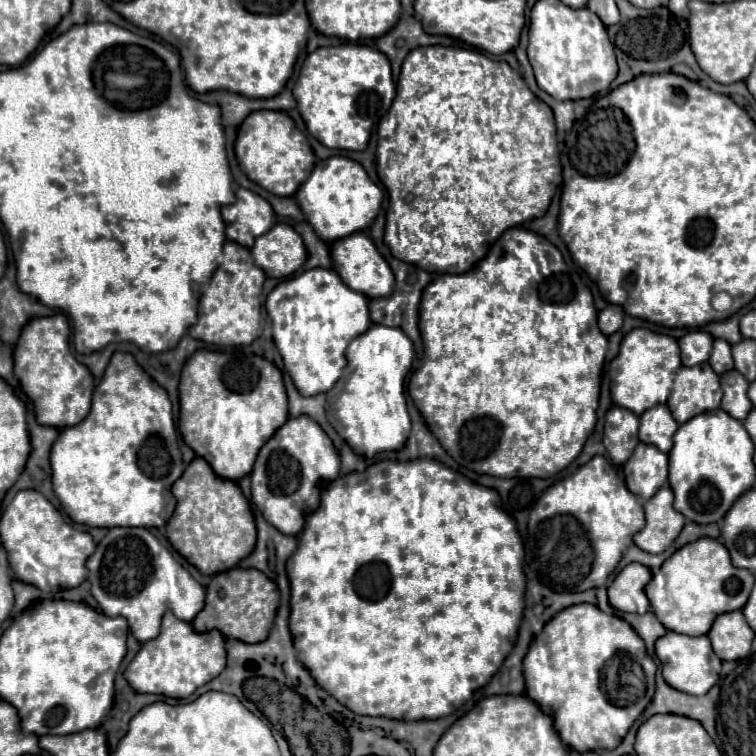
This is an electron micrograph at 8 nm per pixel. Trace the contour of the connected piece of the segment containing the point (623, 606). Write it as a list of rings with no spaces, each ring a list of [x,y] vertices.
[[[639,562],[627,564],[607,588],[609,602],[615,610],[643,614],[649,610],[645,586],[651,580],[651,570]]]

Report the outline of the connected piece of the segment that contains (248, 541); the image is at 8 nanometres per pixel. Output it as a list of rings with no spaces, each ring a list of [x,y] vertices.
[[[193,458],[183,476],[173,484],[177,508],[167,522],[167,538],[171,546],[201,574],[217,574],[237,566],[255,548],[257,530],[251,506],[241,488],[219,478],[203,458]]]

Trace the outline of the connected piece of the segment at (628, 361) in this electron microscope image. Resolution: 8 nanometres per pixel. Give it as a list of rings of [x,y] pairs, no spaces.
[[[633,328],[623,338],[619,354],[609,364],[611,398],[615,404],[623,408],[631,408],[631,412],[641,416],[647,408],[667,402],[675,372],[679,368],[681,368],[681,356],[675,338],[667,334],[651,332],[647,328]]]

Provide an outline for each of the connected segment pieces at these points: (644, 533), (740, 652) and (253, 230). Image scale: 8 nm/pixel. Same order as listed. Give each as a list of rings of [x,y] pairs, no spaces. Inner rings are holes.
[[[663,486],[645,504],[645,528],[633,536],[633,542],[651,554],[663,552],[681,532],[685,516],[673,508],[673,492]]]
[[[735,610],[717,616],[707,636],[721,660],[739,660],[749,654],[755,632],[749,628],[743,612]]]
[[[237,188],[235,196],[235,204],[221,208],[221,216],[227,224],[227,238],[251,248],[253,240],[275,224],[275,212],[267,200],[247,188]]]

